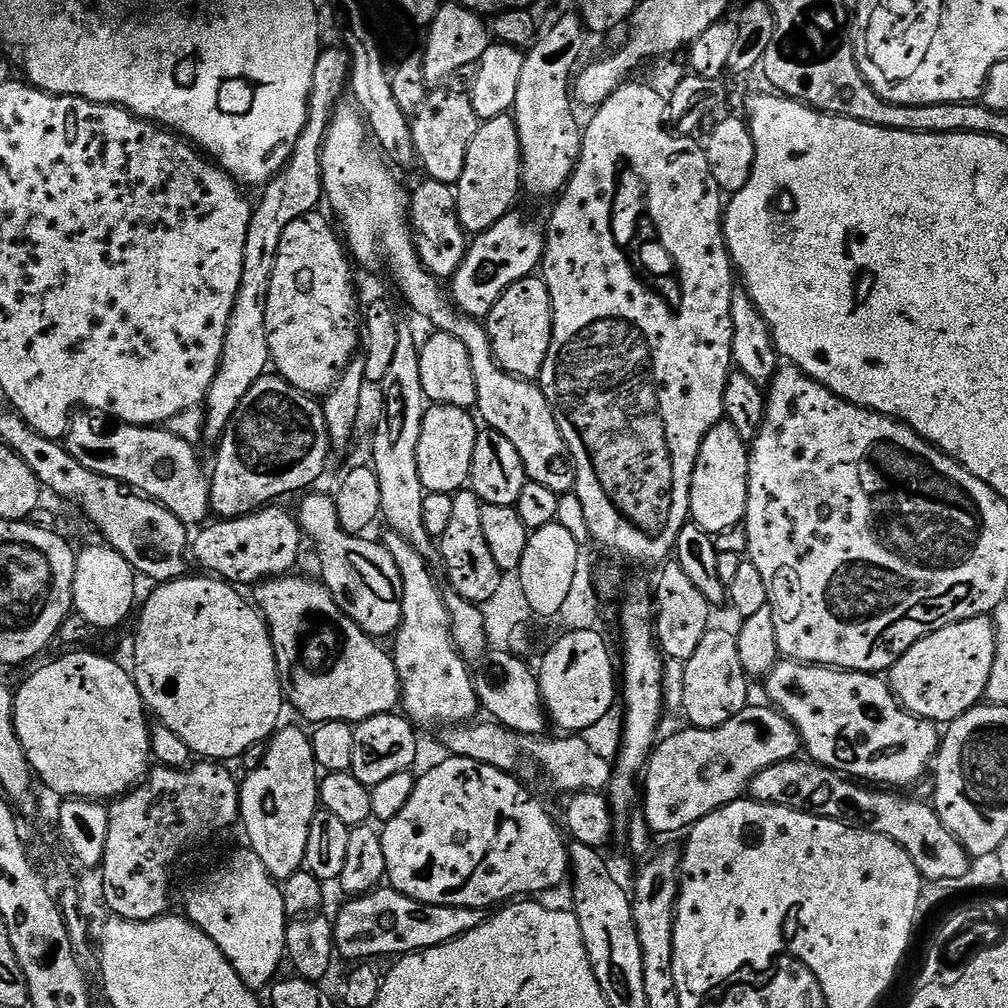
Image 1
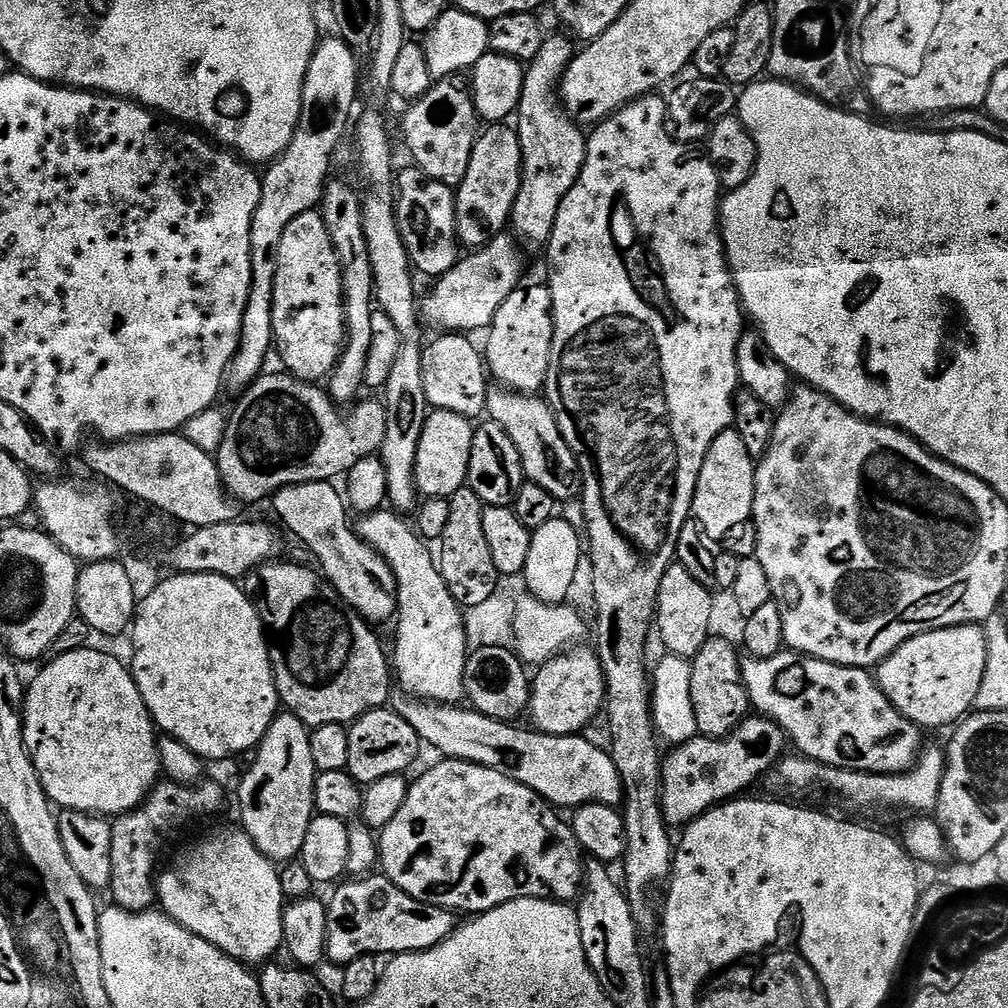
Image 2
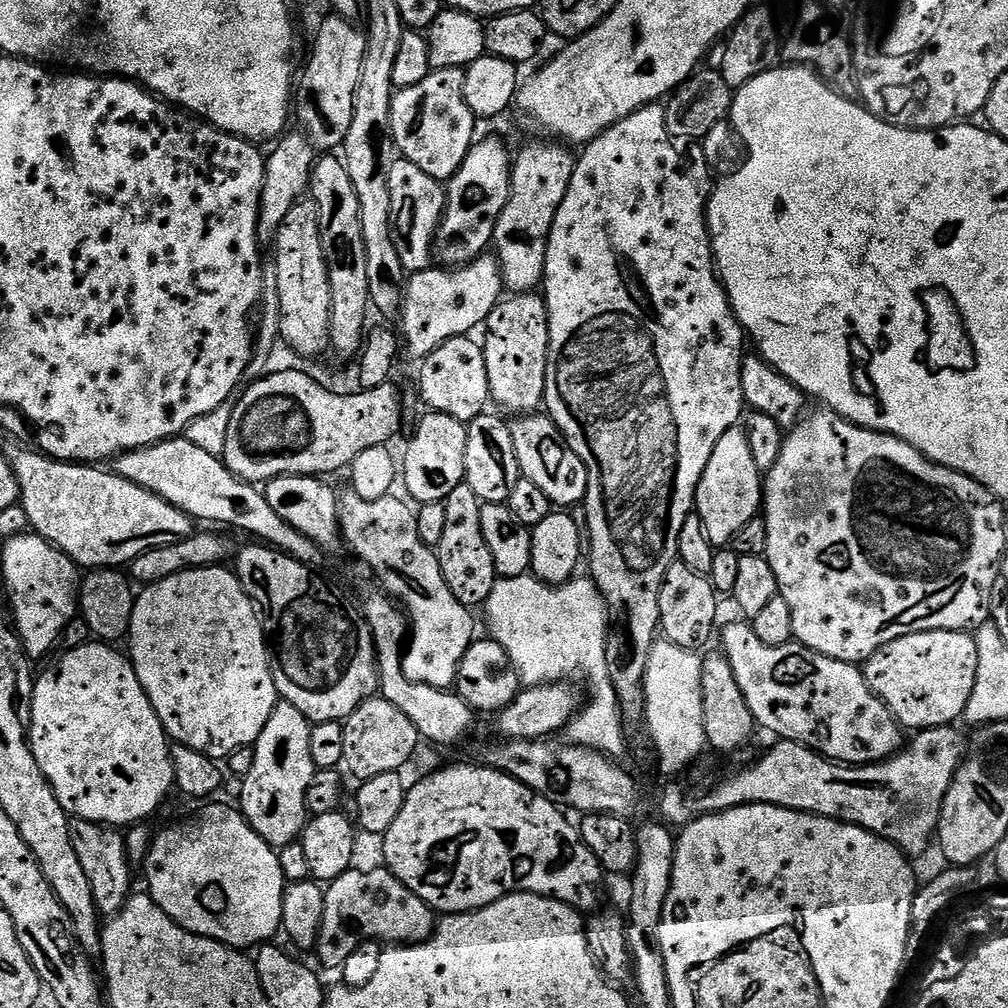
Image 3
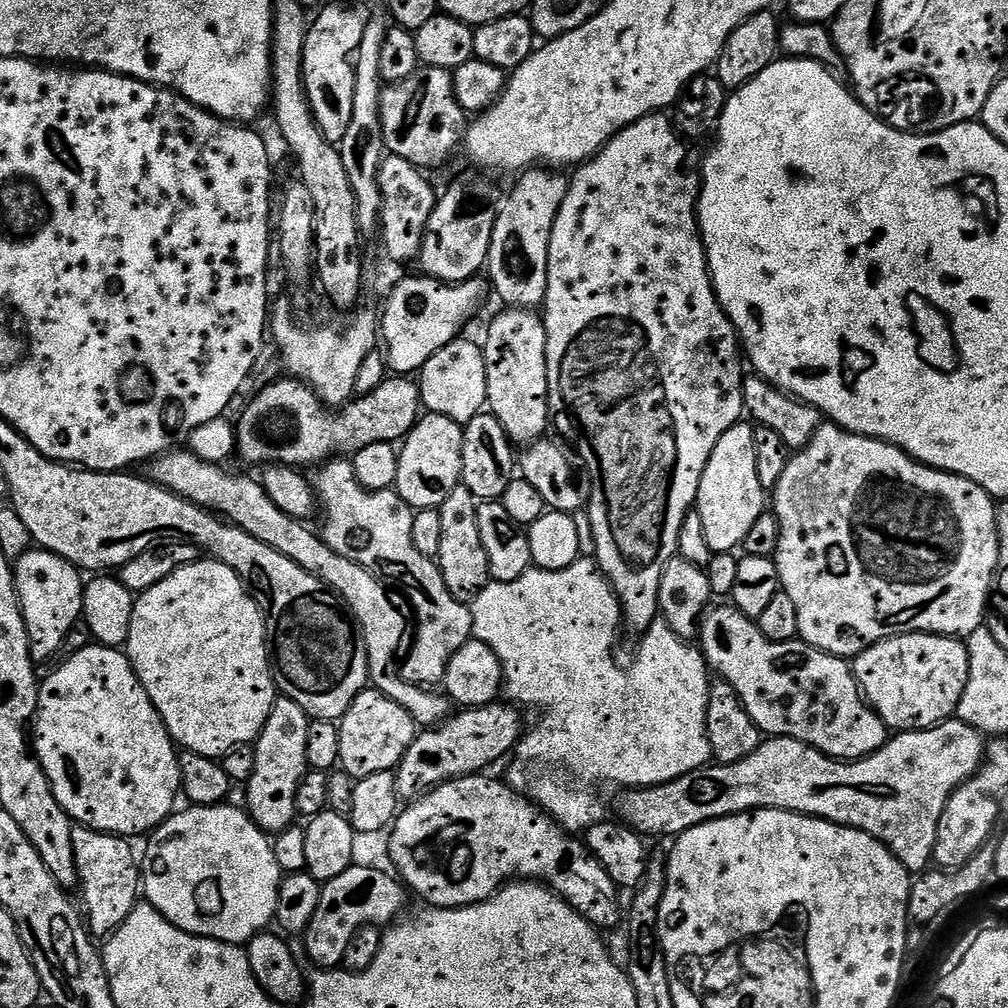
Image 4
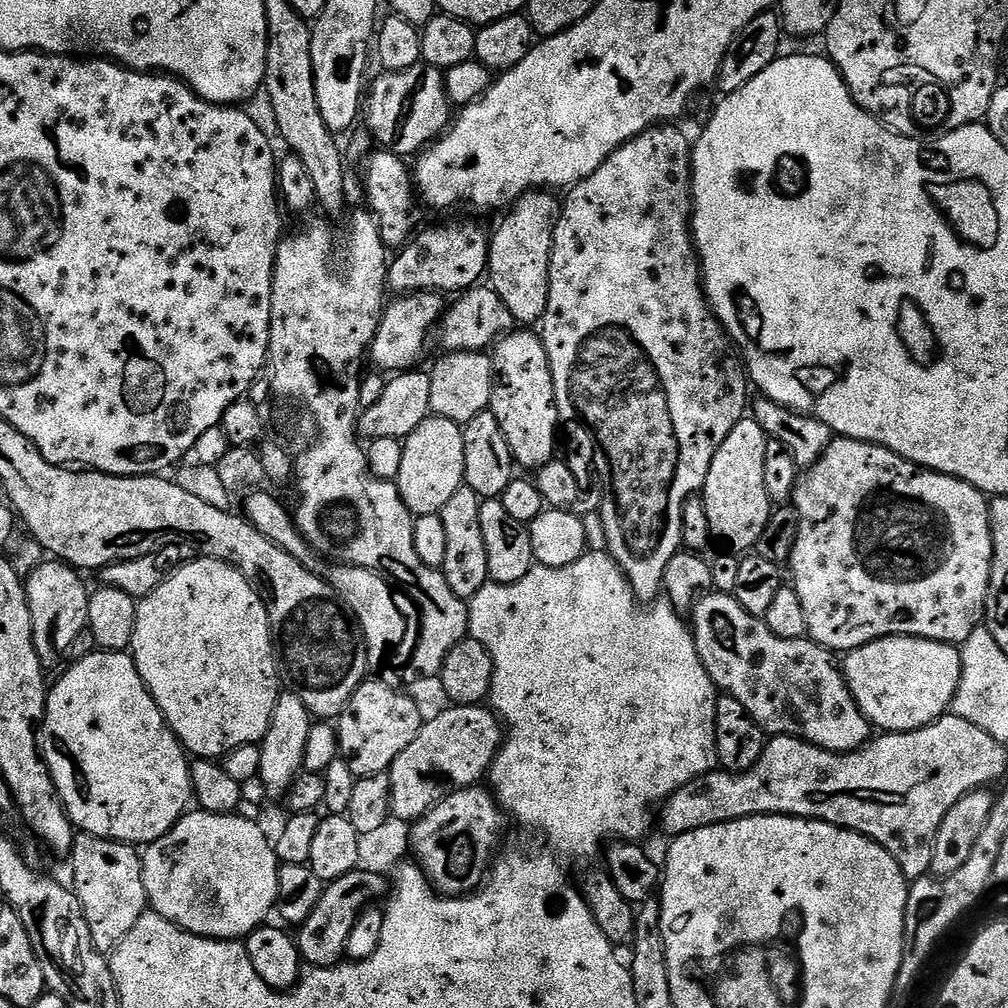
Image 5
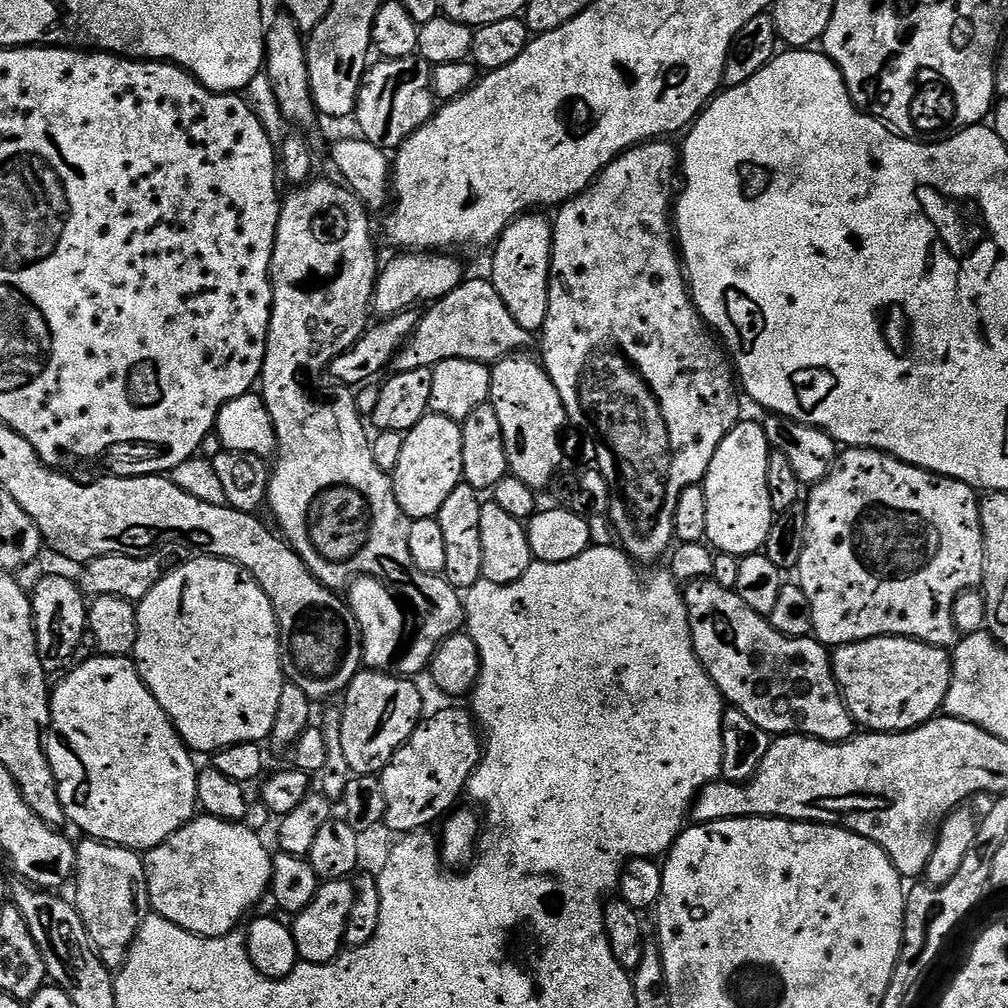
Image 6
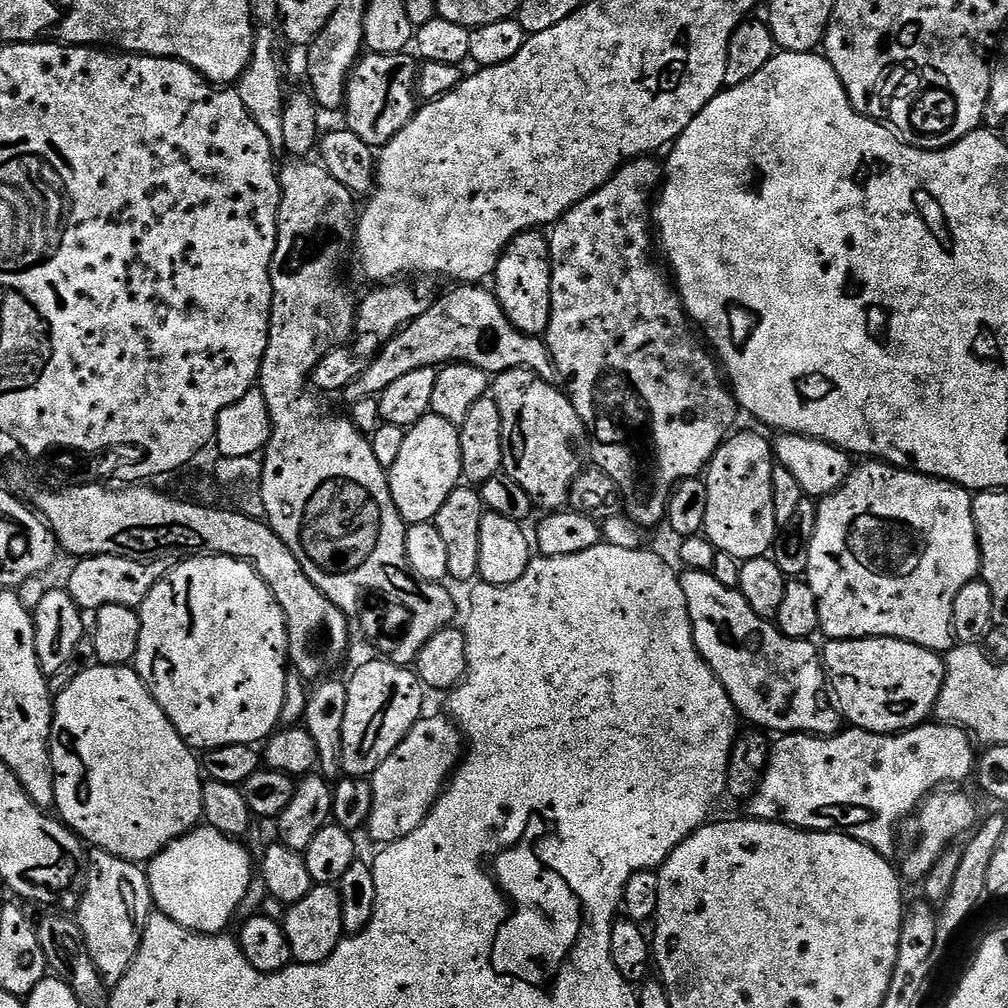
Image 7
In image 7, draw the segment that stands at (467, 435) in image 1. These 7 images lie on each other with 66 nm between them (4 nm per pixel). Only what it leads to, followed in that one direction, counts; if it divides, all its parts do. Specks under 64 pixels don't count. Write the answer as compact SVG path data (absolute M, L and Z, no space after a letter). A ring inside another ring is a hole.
M423 416L405 431L398 462L387 469L387 474L394 506L405 525L435 521L438 510L442 510L442 502L450 498L464 475L459 427L441 416Z

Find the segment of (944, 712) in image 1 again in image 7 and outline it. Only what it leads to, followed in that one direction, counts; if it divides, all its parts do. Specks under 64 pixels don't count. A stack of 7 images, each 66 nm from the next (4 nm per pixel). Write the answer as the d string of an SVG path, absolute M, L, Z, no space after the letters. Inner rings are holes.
M874 636L871 640L828 640L825 645L822 663L830 692L841 717L851 727L895 734L918 728L933 715L944 681L941 653L905 640L894 640L891 636Z

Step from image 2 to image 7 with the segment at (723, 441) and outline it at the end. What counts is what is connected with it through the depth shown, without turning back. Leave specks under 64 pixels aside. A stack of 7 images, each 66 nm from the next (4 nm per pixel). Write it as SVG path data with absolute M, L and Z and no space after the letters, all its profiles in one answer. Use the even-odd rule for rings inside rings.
M739 432L729 435L708 461L709 497L702 532L717 552L725 552L743 562L771 553L778 525L772 497L774 457L769 437L756 432Z

